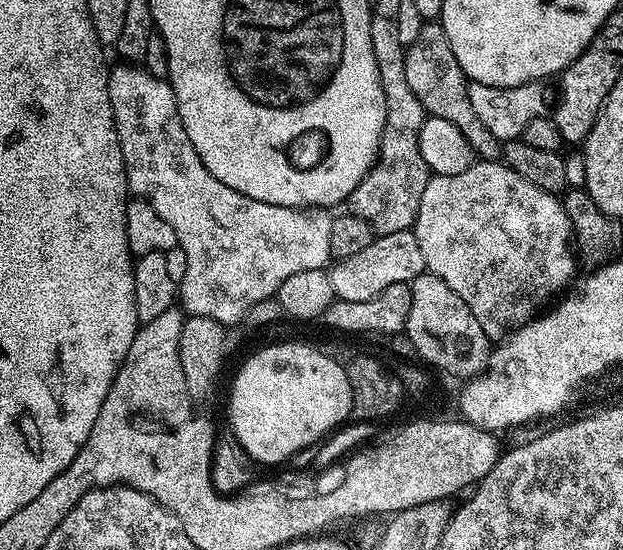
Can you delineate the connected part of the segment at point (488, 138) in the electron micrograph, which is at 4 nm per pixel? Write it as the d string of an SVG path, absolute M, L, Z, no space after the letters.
M424 23L417 42L406 47L405 79L409 81L413 94L417 94L417 102L421 102L424 113L427 116L445 118L445 122L453 122L453 126L465 136L465 142L479 160L498 161L502 157L502 143L493 138L489 130L485 130L485 125L477 119L473 105L469 103L469 81L461 70L461 62L457 62L457 54L453 54L453 46L449 46L449 38L442 23Z

